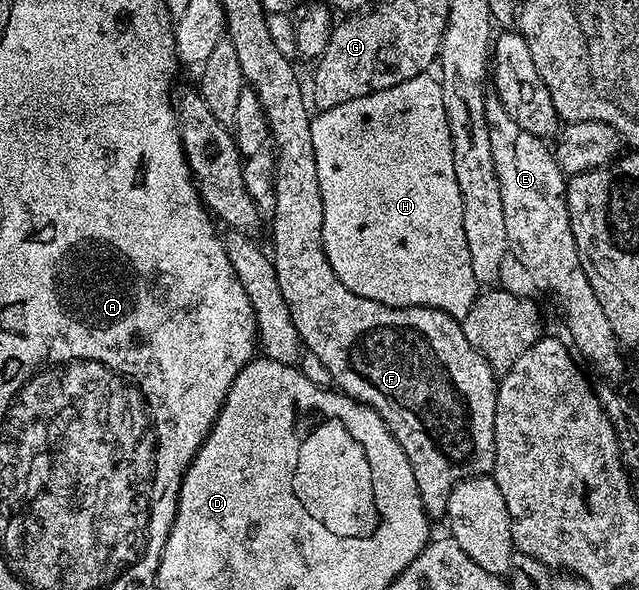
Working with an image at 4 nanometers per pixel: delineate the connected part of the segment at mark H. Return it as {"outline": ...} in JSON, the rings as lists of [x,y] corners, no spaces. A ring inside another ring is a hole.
{"outline":[[[422,75],[386,90],[350,99],[330,109],[320,110],[312,118],[311,143],[315,146],[315,167],[319,171],[319,189],[323,195],[323,245],[327,259],[339,275],[343,287],[355,291],[355,295],[363,295],[363,299],[375,299],[375,303],[391,307],[431,307],[460,319],[471,311],[479,292],[479,283],[471,267],[471,251],[463,231],[463,195],[459,191],[459,179],[455,179],[455,155],[451,147],[447,107],[443,105],[440,80],[431,76]]]}

